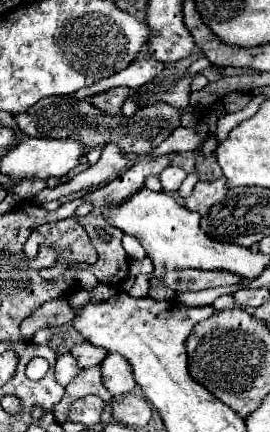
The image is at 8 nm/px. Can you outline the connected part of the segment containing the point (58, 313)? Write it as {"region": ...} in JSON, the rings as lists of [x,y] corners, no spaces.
{"region":[[[53,300],[49,304],[43,304],[33,316],[21,322],[21,334],[25,340],[29,340],[39,328],[43,326],[63,326],[73,320],[73,310],[67,306],[67,300]]]}

